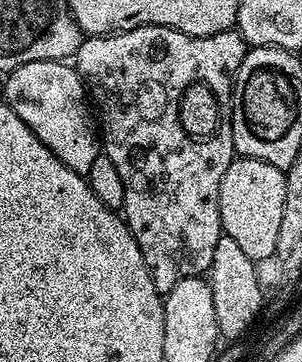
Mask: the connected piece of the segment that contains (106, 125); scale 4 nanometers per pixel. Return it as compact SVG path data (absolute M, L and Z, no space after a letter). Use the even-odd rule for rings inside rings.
M136 27L130 31L117 31L113 35L90 35L82 38L75 56L75 68L85 85L88 98L99 116L99 136L103 144L103 154L115 161L115 169L119 169L119 177L123 177L123 197L125 206L123 218L125 224L131 229L135 241L139 245L139 253L143 253L143 261L148 265L151 277L155 281L155 289L164 293L175 289L179 281L196 275L204 276L212 265L215 245L222 237L221 214L219 213L219 185L223 181L223 173L232 165L235 152L233 149L233 84L237 78L237 70L243 61L247 44L245 38L236 29L230 29L223 33L215 33L207 37L191 37L182 31L176 31L170 27ZM193 83L202 83L214 94L218 103L218 125L213 135L208 138L193 138L184 131L180 124L181 95Z

